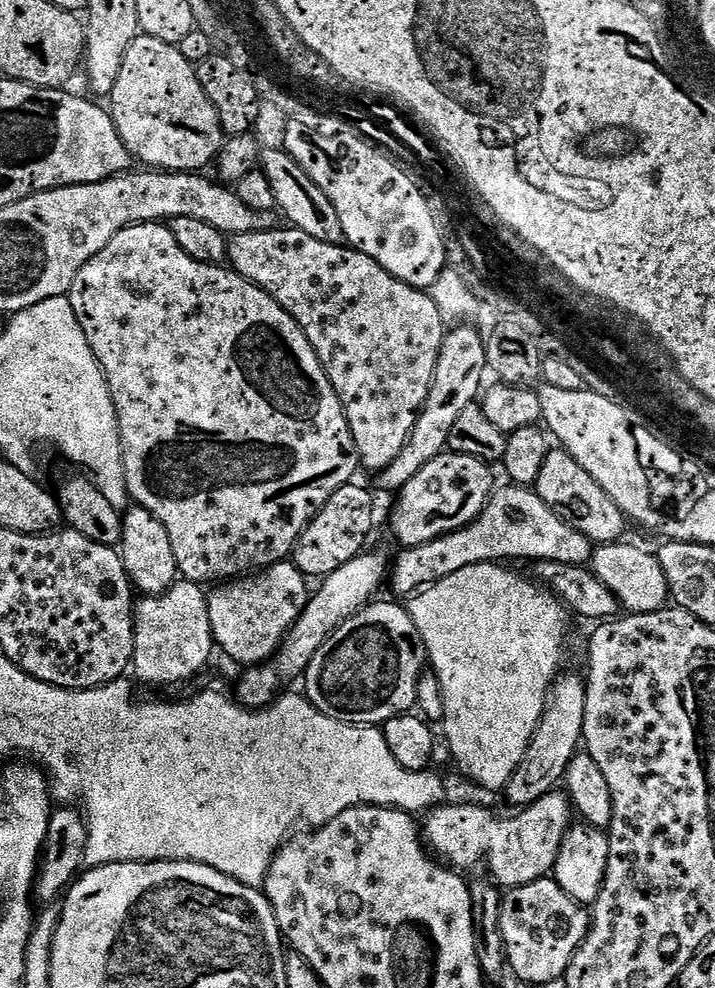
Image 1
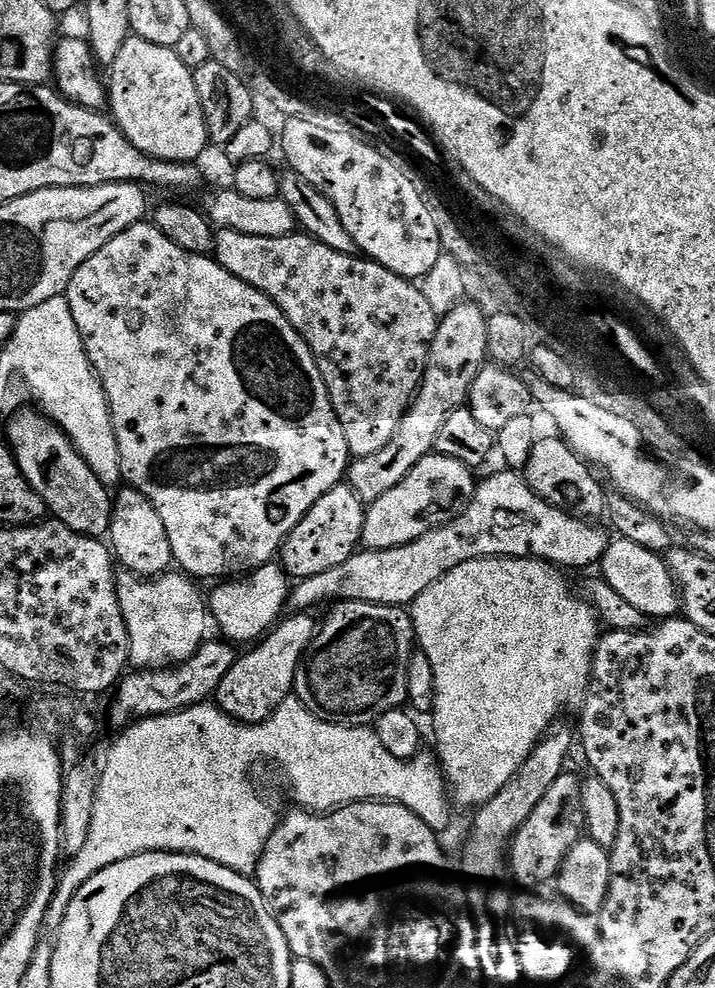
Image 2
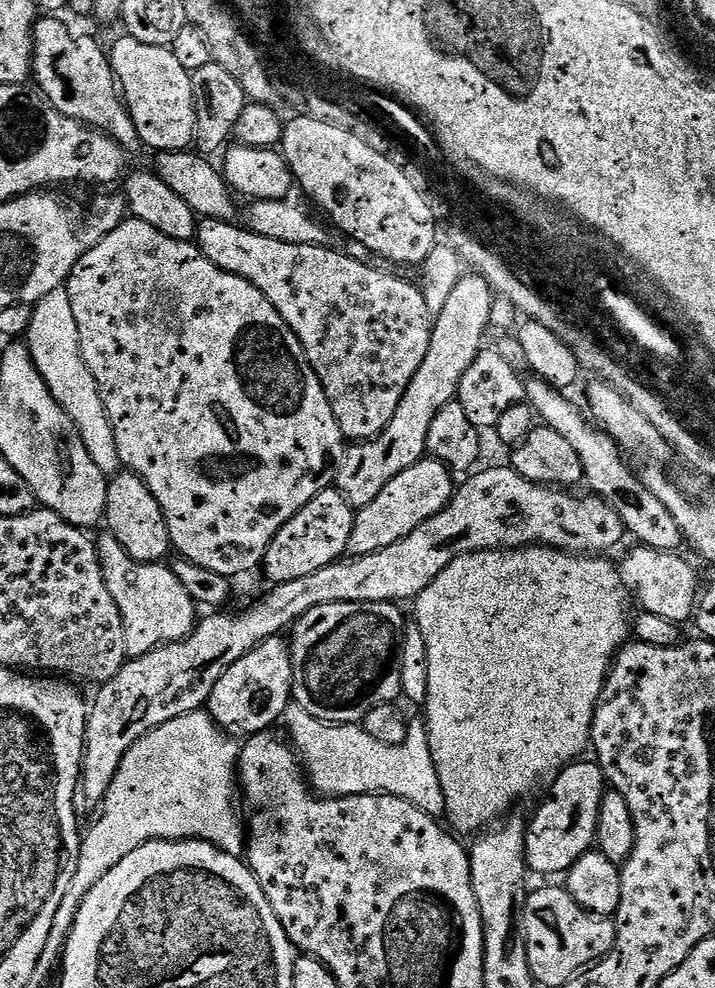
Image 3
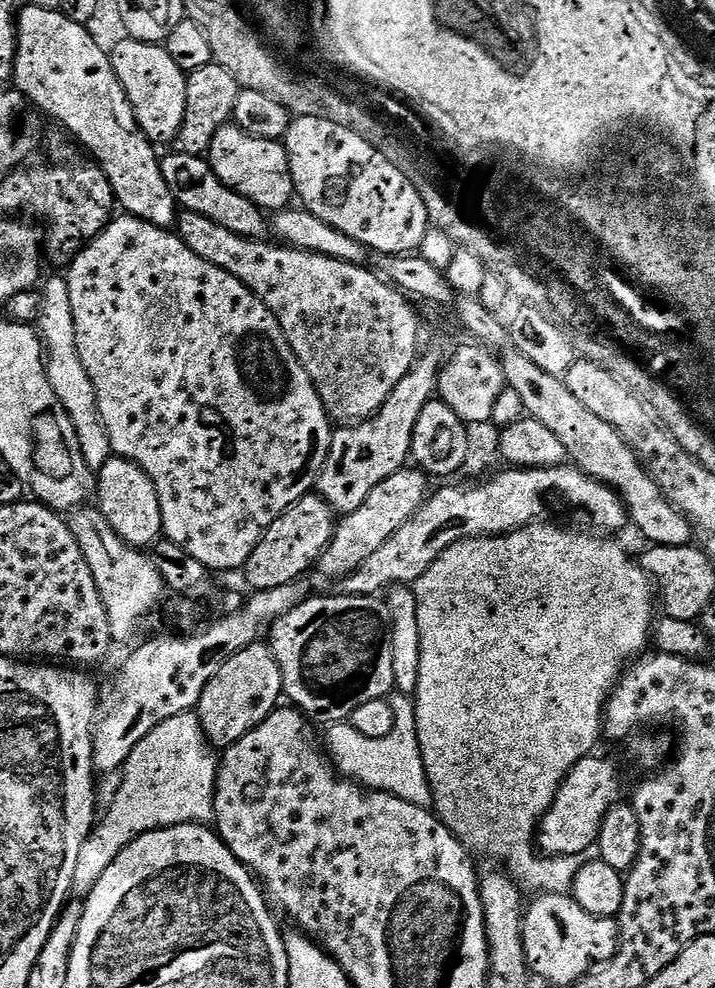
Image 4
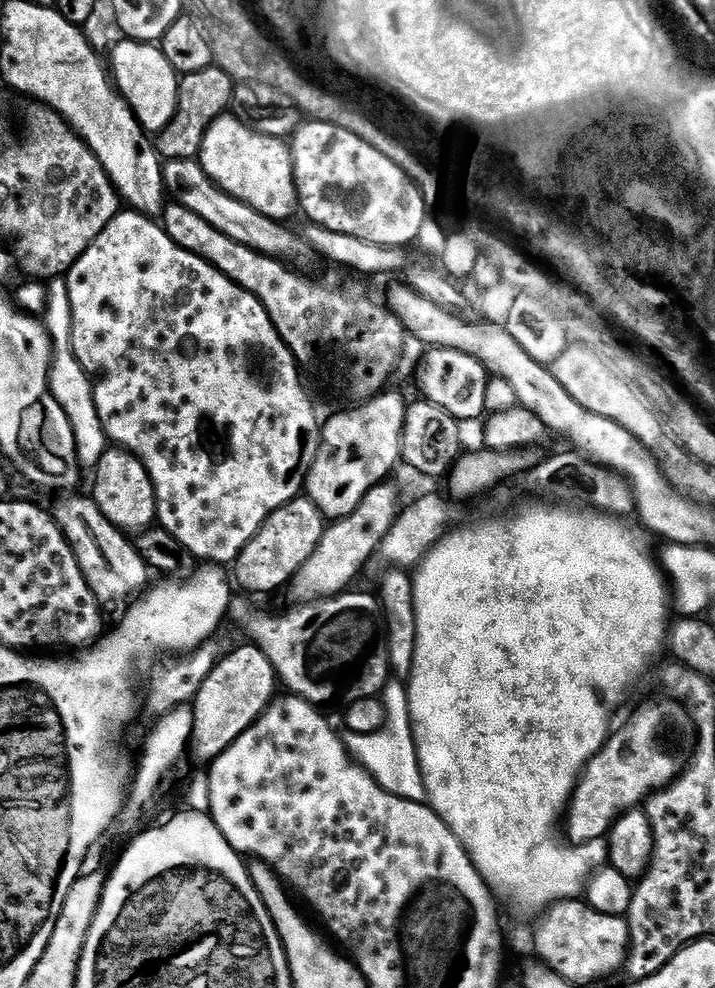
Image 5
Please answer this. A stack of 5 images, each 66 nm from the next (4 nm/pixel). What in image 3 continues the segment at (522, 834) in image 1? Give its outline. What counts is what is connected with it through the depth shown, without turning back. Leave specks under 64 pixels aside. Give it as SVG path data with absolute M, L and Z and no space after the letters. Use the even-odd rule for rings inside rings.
M573 762L563 769L551 781L552 793L544 800L544 805L536 812L533 820L529 819L524 834L524 858L533 873L541 872L544 876L552 876L555 872L567 873L573 864L578 862L587 852L593 851L598 840L600 826L600 804L606 795L606 777L595 762L580 764Z

